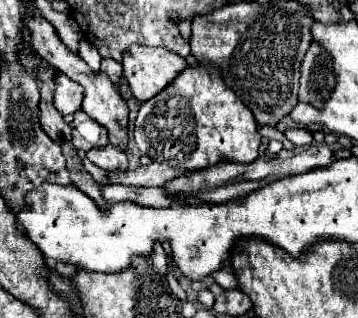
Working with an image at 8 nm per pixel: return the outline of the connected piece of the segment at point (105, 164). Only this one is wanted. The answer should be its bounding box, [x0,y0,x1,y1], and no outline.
[87,144,127,170]

